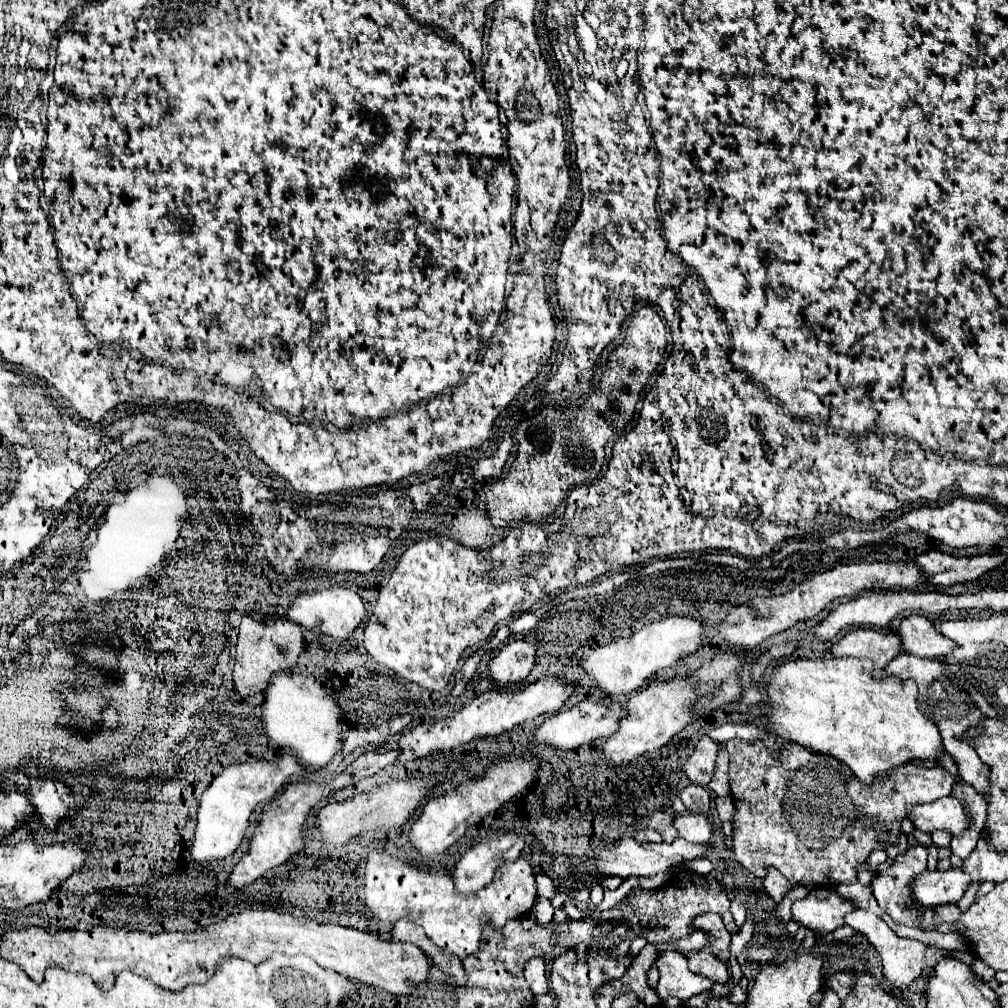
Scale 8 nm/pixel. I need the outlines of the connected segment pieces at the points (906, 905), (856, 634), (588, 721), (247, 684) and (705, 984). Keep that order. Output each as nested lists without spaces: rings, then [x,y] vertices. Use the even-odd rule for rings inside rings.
[[[912,846],[898,854],[896,860],[872,880],[878,906],[898,924],[918,926],[922,920],[922,916],[912,916],[908,910],[918,908],[918,904],[914,904],[910,898],[910,884],[926,870],[926,858],[926,846]]]
[[[874,628],[850,630],[842,640],[838,640],[828,654],[840,656],[856,656],[868,658],[874,662],[874,676],[884,676],[884,666],[900,652],[900,638],[892,632],[878,632]]]
[[[582,700],[574,708],[568,708],[556,716],[550,716],[548,720],[544,720],[544,724],[540,728],[536,728],[536,732],[534,732],[534,742],[546,744],[552,748],[560,748],[560,750],[572,750],[582,744],[590,744],[596,738],[610,738],[618,730],[618,722],[624,716],[626,716],[626,706],[622,706],[622,704],[614,704],[614,702],[600,704],[594,700]]]
[[[244,616],[240,622],[240,634],[238,634],[238,642],[236,642],[236,662],[234,662],[234,690],[242,696],[254,696],[258,692],[262,692],[272,674],[288,670],[296,664],[300,652],[302,652],[302,628],[298,624],[292,624],[286,618],[274,620],[270,624],[264,622],[256,622],[250,616]]]
[[[668,950],[664,952],[658,960],[658,970],[660,970],[660,982],[656,986],[656,996],[660,1000],[680,1000],[686,1002],[688,998],[706,992],[714,986],[712,980],[706,980],[706,976],[694,974],[686,966],[686,956],[678,950]]]

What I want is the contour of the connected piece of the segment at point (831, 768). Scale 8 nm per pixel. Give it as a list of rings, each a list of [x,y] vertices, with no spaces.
[[[764,738],[758,740],[730,740],[730,796],[736,812],[732,816],[732,840],[736,862],[748,870],[754,878],[764,880],[768,868],[782,872],[792,886],[838,886],[852,884],[858,868],[868,862],[868,856],[876,848],[890,848],[900,838],[900,822],[906,818],[906,810],[918,802],[934,802],[950,794],[952,786],[960,782],[960,776],[948,774],[940,766],[920,768],[916,764],[902,764],[892,768],[888,776],[874,784],[862,784],[830,756],[812,756],[804,748],[784,748],[784,760],[772,760],[772,748]]]

